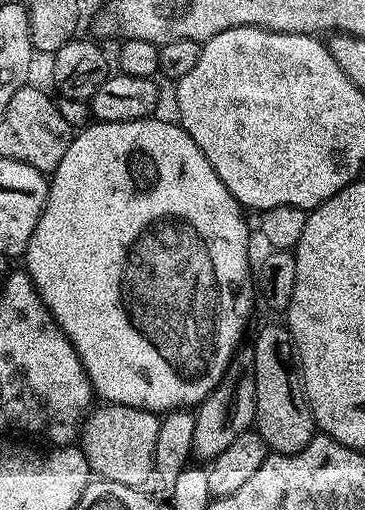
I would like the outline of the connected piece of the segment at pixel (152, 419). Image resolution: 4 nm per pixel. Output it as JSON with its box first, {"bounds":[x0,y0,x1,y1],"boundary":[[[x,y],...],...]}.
{"bounds":[80,404,162,493],"boundary":[[[106,404],[103,407],[87,417],[80,438],[80,448],[91,471],[103,481],[124,484],[142,493],[155,493],[154,490],[162,484],[154,463],[161,422],[159,415],[155,411],[131,406]]]}

